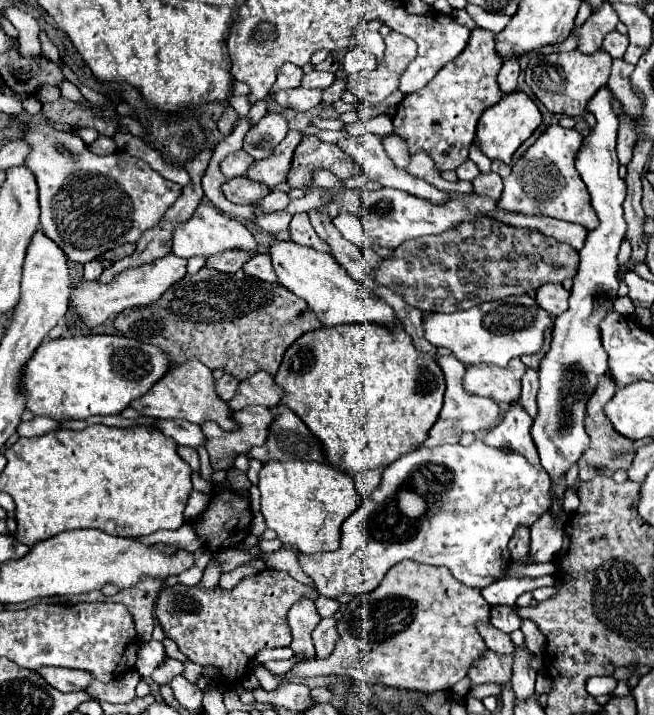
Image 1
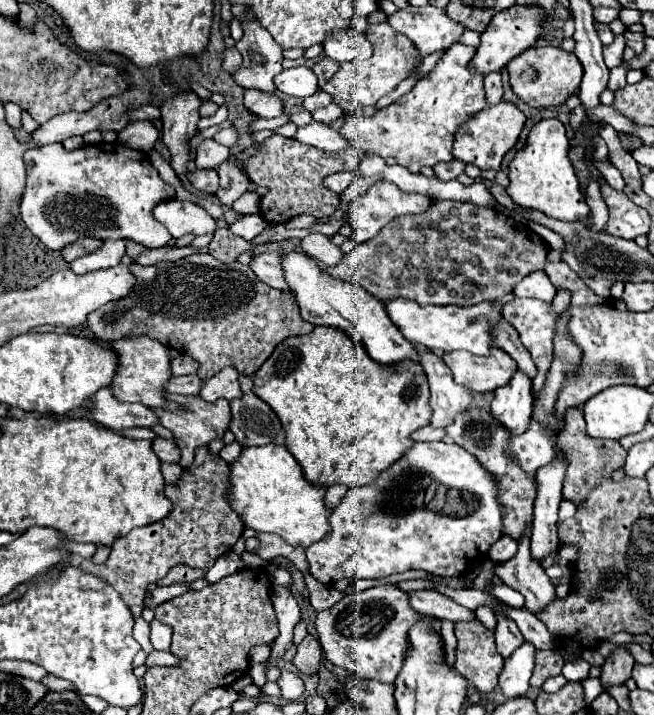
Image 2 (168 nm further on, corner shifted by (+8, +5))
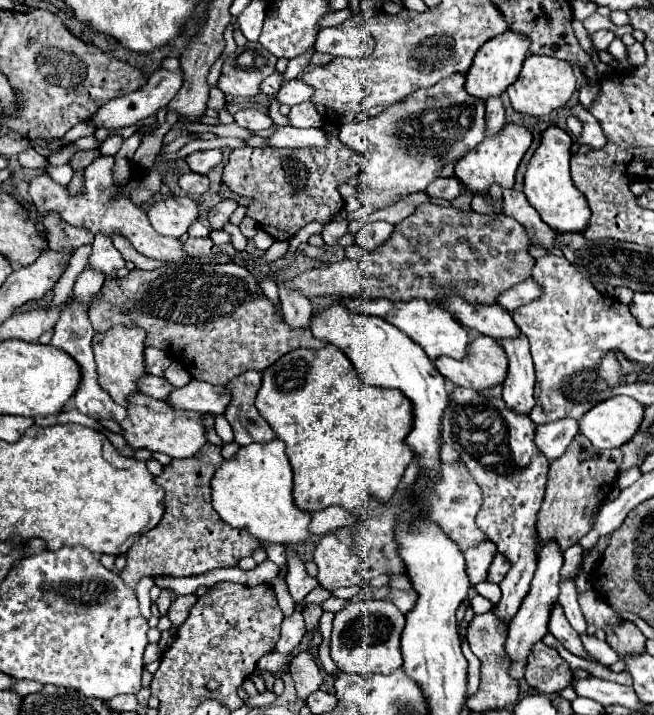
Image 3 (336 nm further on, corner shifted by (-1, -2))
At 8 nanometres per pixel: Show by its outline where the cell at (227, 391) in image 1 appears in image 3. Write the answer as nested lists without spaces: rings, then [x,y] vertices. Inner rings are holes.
[[[146,374],[146,380],[142,380],[142,384],[138,384],[138,388],[142,388],[142,394],[146,396],[154,396],[158,400],[166,400],[166,396],[172,392],[172,384],[166,382],[160,376],[150,376]]]

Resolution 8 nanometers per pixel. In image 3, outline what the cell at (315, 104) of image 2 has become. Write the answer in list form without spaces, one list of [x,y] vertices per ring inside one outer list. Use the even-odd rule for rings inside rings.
[[[302,102],[298,106],[292,106],[288,112],[290,124],[298,126],[298,128],[310,128],[310,126],[322,126],[324,120],[320,118],[320,114],[316,112],[316,108],[310,108],[310,102]]]

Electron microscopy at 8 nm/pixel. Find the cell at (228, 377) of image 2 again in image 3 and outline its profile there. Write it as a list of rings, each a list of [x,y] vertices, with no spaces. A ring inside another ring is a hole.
[[[190,380],[186,386],[174,388],[170,392],[170,398],[166,398],[166,402],[170,404],[170,408],[174,406],[174,408],[182,408],[182,410],[216,416],[216,414],[224,414],[230,398],[232,396],[224,386]]]

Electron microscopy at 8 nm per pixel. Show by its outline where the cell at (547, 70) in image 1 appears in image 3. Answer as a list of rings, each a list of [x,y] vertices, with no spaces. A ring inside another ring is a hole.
[[[528,56],[522,64],[522,72],[518,80],[508,88],[508,96],[516,112],[528,116],[546,116],[556,108],[566,106],[574,90],[576,90],[576,74],[568,62],[554,60],[550,56]]]

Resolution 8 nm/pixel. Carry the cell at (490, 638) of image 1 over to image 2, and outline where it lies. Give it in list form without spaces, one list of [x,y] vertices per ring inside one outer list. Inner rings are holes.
[[[413,591],[411,593],[411,607],[419,613],[435,615],[439,619],[447,619],[451,623],[461,621],[475,621],[477,615],[471,609],[457,605],[453,599],[437,593],[437,591]]]

